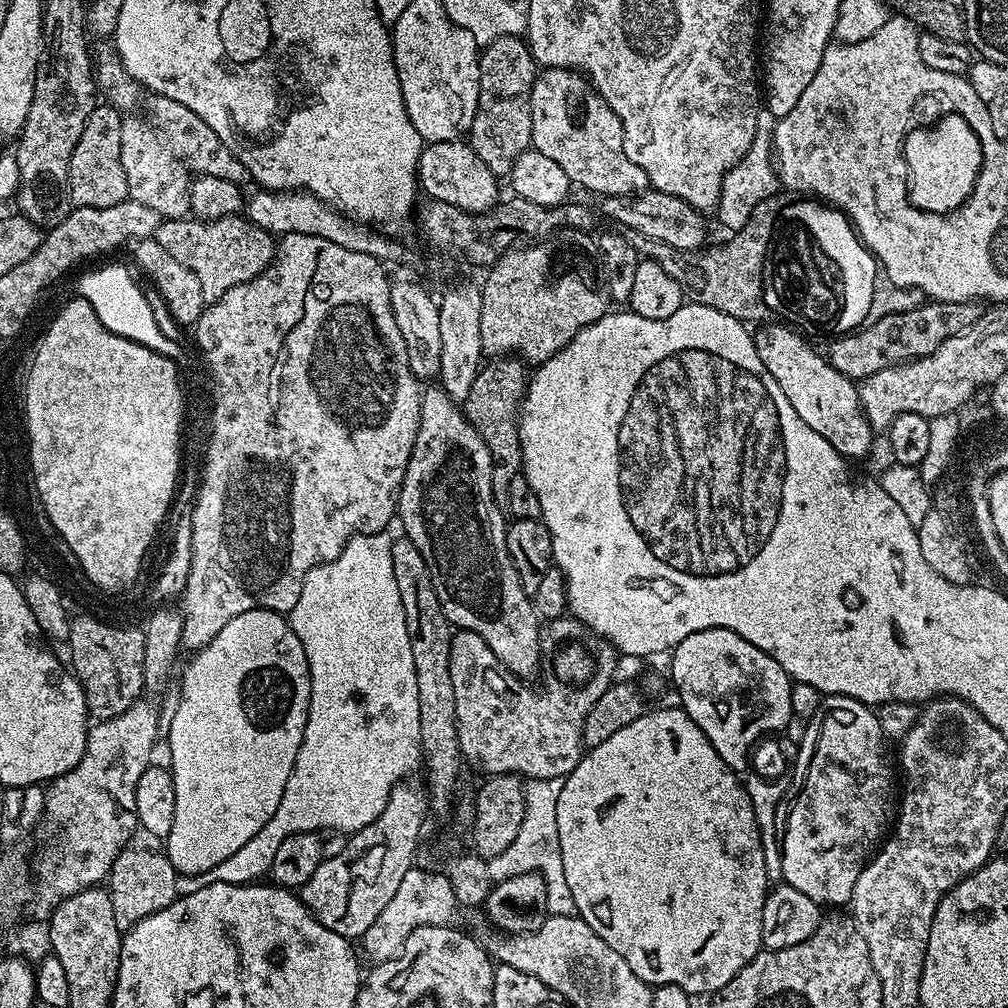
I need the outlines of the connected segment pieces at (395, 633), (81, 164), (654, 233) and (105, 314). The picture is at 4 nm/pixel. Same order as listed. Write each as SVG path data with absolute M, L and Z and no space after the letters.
M387 531L369 532L355 537L346 547L334 558L325 564L318 564L310 569L304 579L302 594L298 594L298 602L292 607L290 613L290 623L294 634L302 642L306 650L308 659L308 669L310 670L310 702L308 703L308 717L306 718L306 730L302 734L302 746L298 746L298 758L294 758L294 770L290 770L290 778L286 782L286 790L282 790L282 802L278 802L278 810L238 850L238 854L230 854L226 862L218 862L214 870L206 870L202 874L193 876L176 877L177 897L189 896L198 890L202 890L211 884L250 884L267 877L274 862L274 854L278 854L278 846L287 836L296 836L299 832L319 833L320 828L332 828L336 834L351 834L370 826L386 810L386 802L394 790L394 786L405 779L404 776L415 764L419 765L422 760L422 749L420 746L420 711L418 710L418 678L414 674L414 654L410 650L410 634L406 630L406 610L402 610L402 594L398 594L398 582L394 582L394 562L392 561L393 537L388 537Z
M107 102L97 103L92 113L86 118L86 126L82 126L82 134L74 146L74 154L70 154L68 167L68 199L77 208L105 208L118 206L118 202L129 199L126 186L126 170L122 170L122 122L124 116L119 108Z
M650 188L645 194L606 196L599 203L606 217L618 222L617 225L627 231L632 230L646 237L647 241L661 241L671 248L684 251L697 251L705 245L706 226L701 211L676 195Z
M114 264L84 275L80 280L78 294L81 299L90 302L92 309L98 314L99 321L112 333L168 356L175 361L177 367L186 367L188 356L185 350L160 330L147 298L124 267Z

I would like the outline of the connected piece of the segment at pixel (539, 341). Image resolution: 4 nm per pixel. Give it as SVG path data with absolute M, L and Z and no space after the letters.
M561 228L539 242L509 248L487 269L488 277L482 280L480 289L480 337L482 350L488 348L485 357L499 358L515 354L529 365L539 366L559 354L584 328L608 315L610 297L604 290L604 280L600 275L596 241L588 235L587 231L579 228Z

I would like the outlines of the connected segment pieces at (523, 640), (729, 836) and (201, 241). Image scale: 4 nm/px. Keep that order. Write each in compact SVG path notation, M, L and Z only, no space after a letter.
M425 387L420 398L418 434L414 438L410 462L406 462L406 474L399 492L399 523L402 522L405 537L418 547L426 561L434 592L448 623L455 629L478 634L503 665L516 677L530 682L542 670L542 622L510 559L505 536L508 524L499 501L494 497L491 482L492 455L482 434L474 430L464 417L461 405L451 400L443 388Z
M679 706L660 708L657 712L646 710L634 722L622 726L618 734L606 738L602 746L587 749L581 755L578 766L569 776L563 777L562 794L558 794L558 846L562 850L562 870L566 874L566 886L570 886L570 894L574 894L576 915L585 920L622 958L626 958L626 966L642 978L649 986L673 984L682 986L689 994L708 992L714 994L730 978L749 964L762 950L762 906L770 891L770 883L766 874L766 860L763 857L763 844L760 841L758 822L754 818L754 806L746 794L741 777L733 772L722 758L718 758L718 750L710 746L710 738L702 734L700 727L684 713Z
M240 214L217 220L161 219L154 239L158 246L162 246L171 256L178 258L182 266L194 270L198 282L202 282L202 298L206 302L222 298L226 290L257 276L272 263L276 254L273 233L262 230Z

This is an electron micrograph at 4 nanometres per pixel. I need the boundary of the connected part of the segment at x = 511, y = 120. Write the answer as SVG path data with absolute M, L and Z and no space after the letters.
M499 36L494 38L494 42L483 45L478 110L470 129L470 143L474 154L490 166L497 178L507 177L511 173L512 163L532 148L530 94L537 75L538 65L532 58L527 39Z

